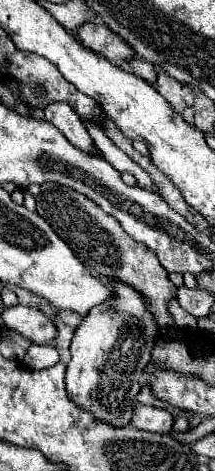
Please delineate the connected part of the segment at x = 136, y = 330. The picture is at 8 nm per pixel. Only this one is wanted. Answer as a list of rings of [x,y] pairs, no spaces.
[[[123,283],[115,285],[115,297],[95,307],[95,311],[81,321],[71,341],[71,361],[65,373],[65,387],[71,401],[95,415],[99,421],[113,427],[127,427],[141,389],[139,377],[151,361],[151,349],[159,333],[153,315],[145,311],[145,299]]]

